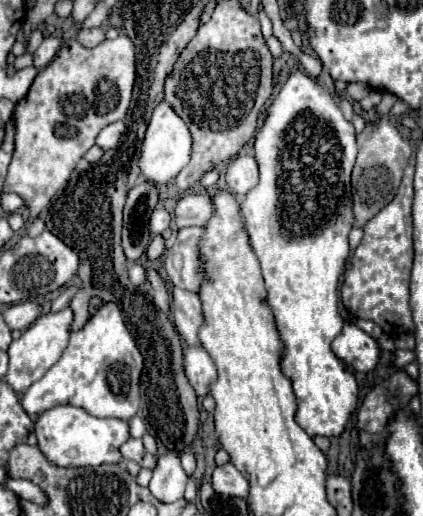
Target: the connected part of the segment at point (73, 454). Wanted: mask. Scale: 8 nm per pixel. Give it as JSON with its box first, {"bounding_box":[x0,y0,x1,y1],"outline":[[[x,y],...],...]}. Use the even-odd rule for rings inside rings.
{"bounding_box":[34,406,130,468],"outline":[[[54,406],[46,410],[34,424],[38,436],[38,448],[52,460],[56,466],[76,468],[76,466],[100,466],[100,464],[118,464],[120,444],[130,438],[128,424],[118,418],[96,418],[76,406]]]}

